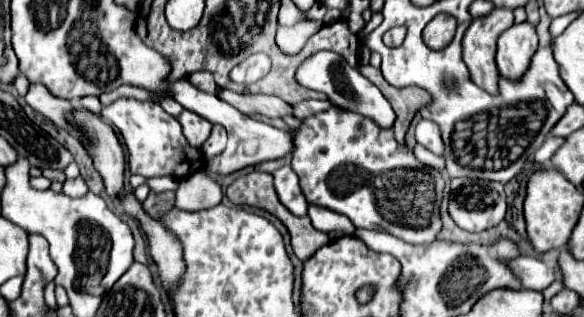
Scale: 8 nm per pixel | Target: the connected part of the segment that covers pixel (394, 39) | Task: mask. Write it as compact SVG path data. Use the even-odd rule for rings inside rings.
M392 28L384 34L384 44L386 46L398 46L406 36L406 30L404 28Z

